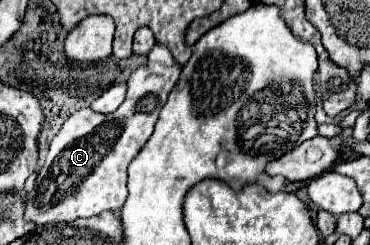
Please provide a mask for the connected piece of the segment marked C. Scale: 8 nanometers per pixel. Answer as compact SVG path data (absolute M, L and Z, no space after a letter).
M155 44L153 50L147 54L147 62L139 66L129 76L129 88L125 102L111 114L97 114L91 108L81 108L73 112L61 130L53 136L49 142L49 152L45 166L37 174L33 190L27 194L25 202L25 220L35 224L51 224L51 222L73 222L77 218L89 218L99 216L105 210L121 210L127 198L127 168L131 160L141 152L141 148L147 144L147 140L153 134L155 122L159 118L159 112L163 104L167 102L169 92L173 90L177 78L179 78L181 66L173 60L173 54L163 44Z

